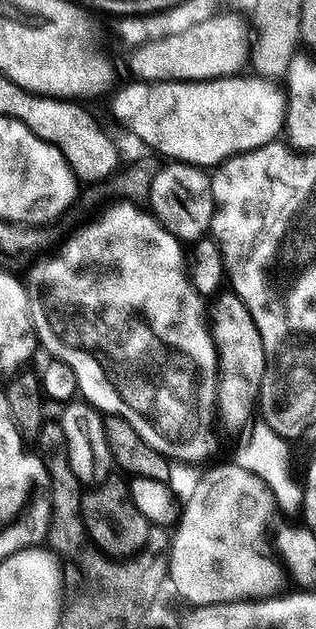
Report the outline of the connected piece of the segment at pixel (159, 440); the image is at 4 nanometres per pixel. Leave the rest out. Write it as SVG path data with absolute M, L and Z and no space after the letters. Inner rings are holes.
M115 202L115 205L112 208L107 208L103 213L100 214L99 217L96 218L92 224L87 224L84 228L79 228L70 233L62 241L61 247L56 251L56 256L51 256L47 261L43 261L39 258L34 261L35 265L31 268L31 284L30 287L32 289L35 288L43 288L43 292L34 292L32 291L29 296L29 303L31 306L31 311L34 313L36 317L43 316L47 312L47 316L51 320L47 320L43 324L43 329L40 327L37 332L37 340L40 345L43 344L47 347L47 356L54 358L56 360L63 360L67 363L68 366L73 370L73 374L77 374L77 386L79 387L78 395L80 397L86 398L93 407L99 409L100 412L106 414L107 416L120 416L121 418L125 418L125 422L129 422L129 426L133 426L133 430L137 430L137 434L141 434L141 438L145 438L145 442L149 442L149 446L153 446L153 450L157 450L163 456L167 457L168 460L172 462L178 462L178 460L184 460L187 464L199 464L202 460L207 460L211 455L215 452L215 446L213 444L213 432L211 430L211 420L213 424L213 413L217 408L217 393L219 391L219 353L215 351L215 340L211 336L211 329L209 327L208 317L205 315L205 308L203 312L203 304L205 304L204 297L200 296L199 289L195 287L194 284L191 283L189 279L188 269L185 267L185 252L183 256L183 248L184 245L181 241L175 237L173 234L169 232L169 230L162 227L159 224L159 221L155 219L150 211L144 210L140 205L137 204L128 204L126 202ZM59 324L63 324L63 328L67 332L75 331L79 332L79 336L62 336L61 333L58 332ZM107 379L109 383L104 386L103 389L98 392L99 388L99 380Z

